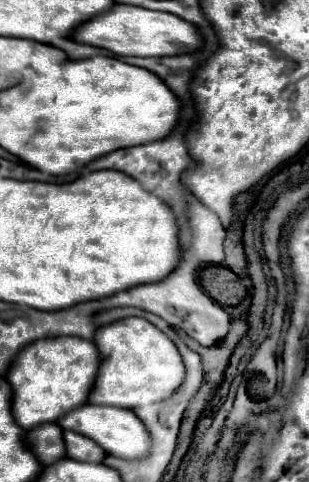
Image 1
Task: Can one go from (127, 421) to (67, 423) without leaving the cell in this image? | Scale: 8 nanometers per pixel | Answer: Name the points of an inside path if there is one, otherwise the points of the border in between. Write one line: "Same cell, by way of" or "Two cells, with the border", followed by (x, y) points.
Same cell, by way of (117, 422), (80, 414)

